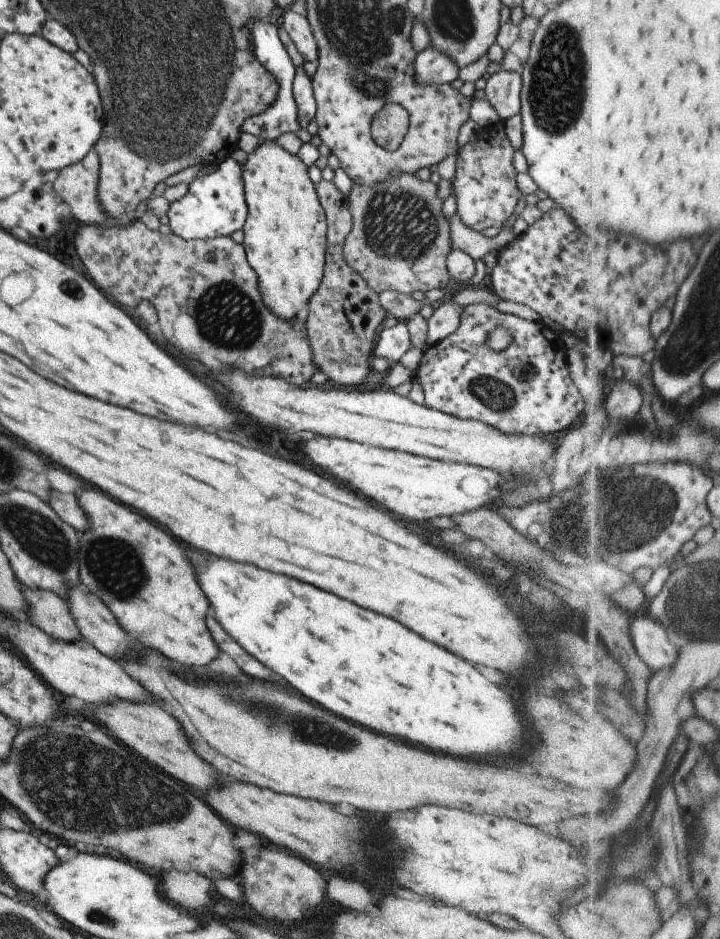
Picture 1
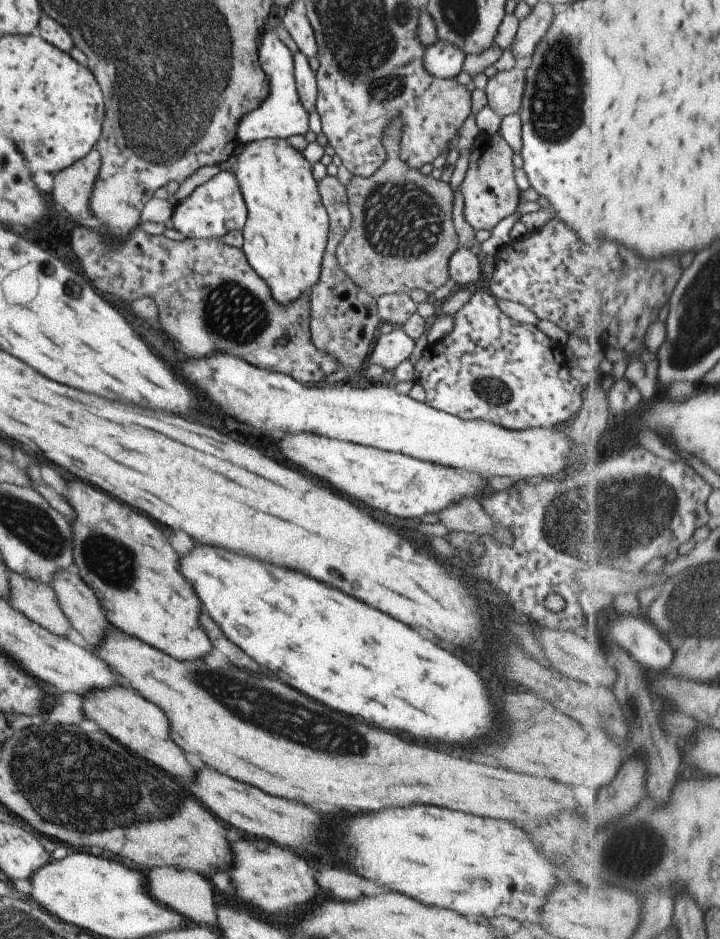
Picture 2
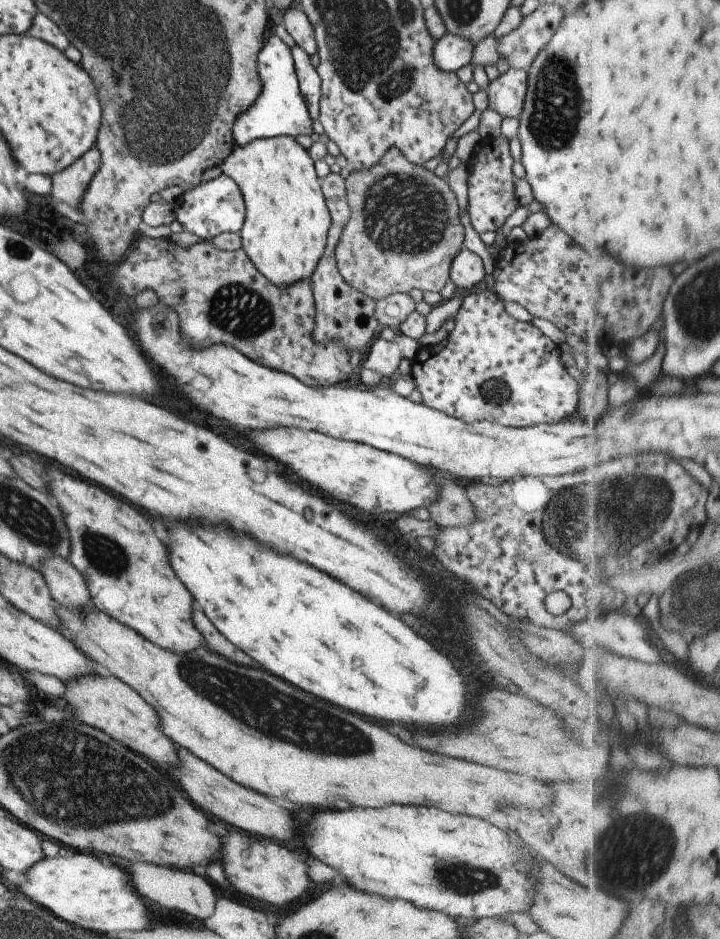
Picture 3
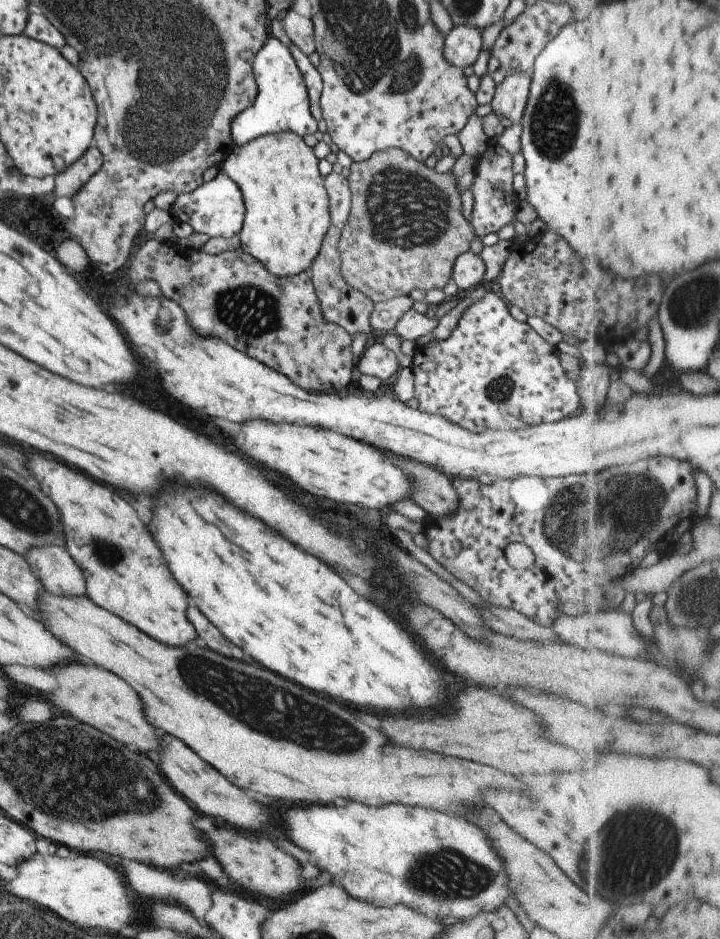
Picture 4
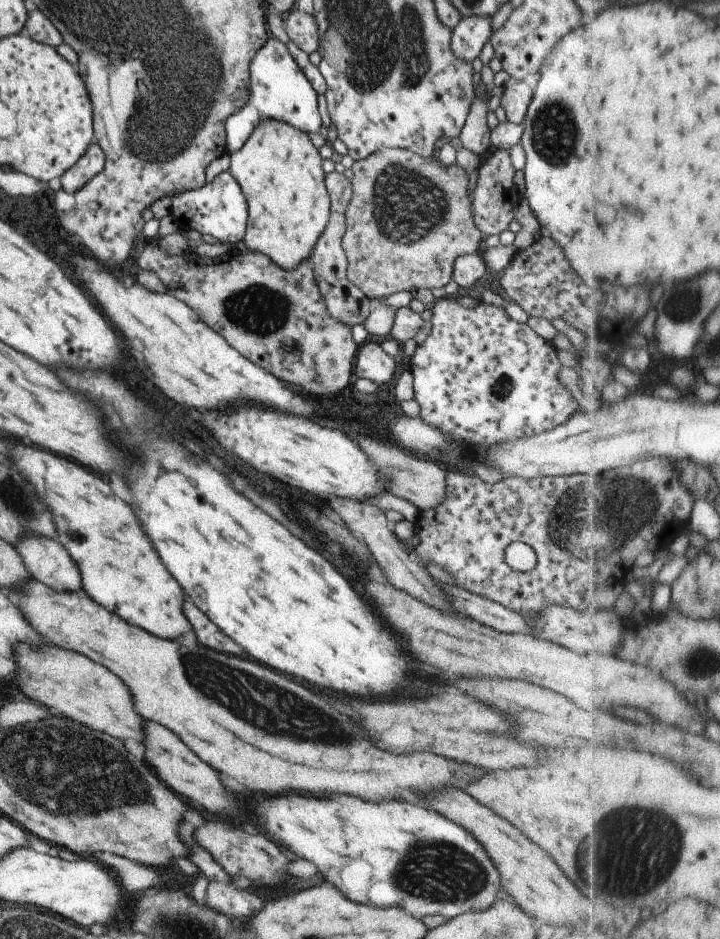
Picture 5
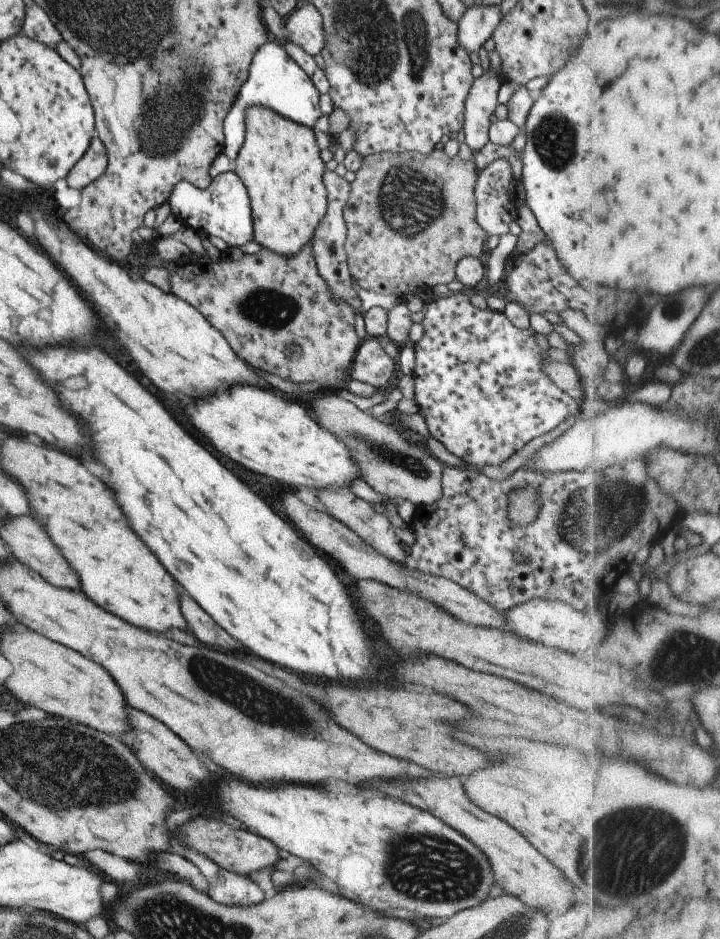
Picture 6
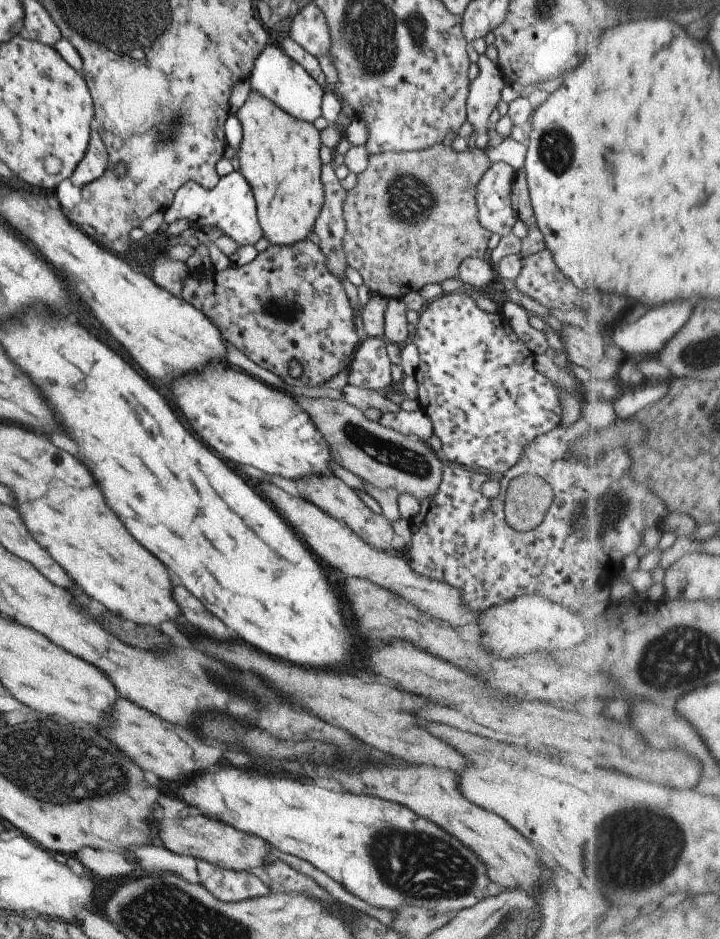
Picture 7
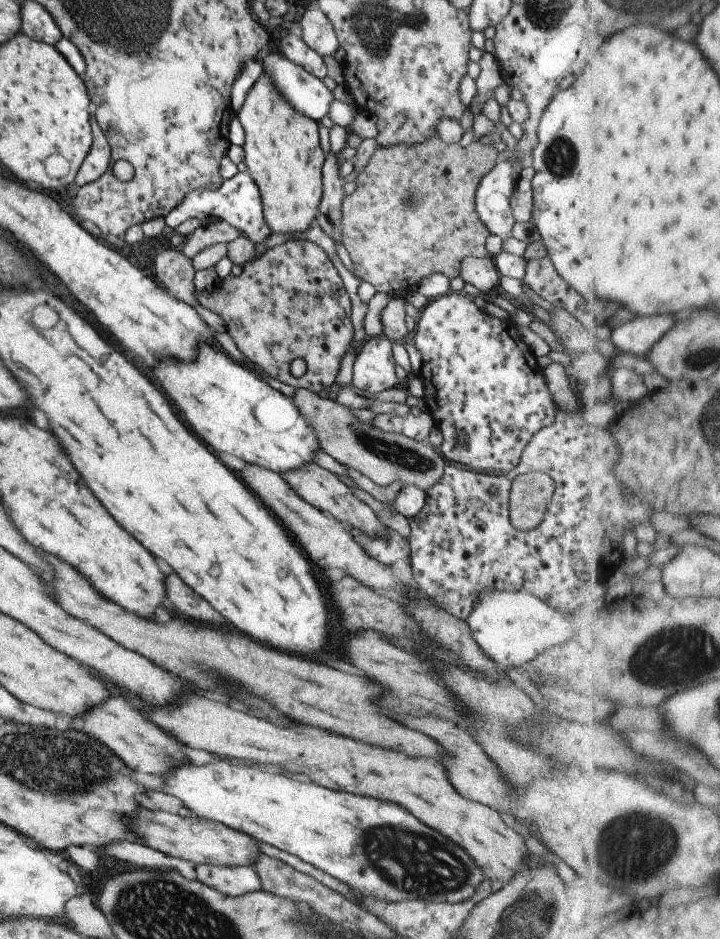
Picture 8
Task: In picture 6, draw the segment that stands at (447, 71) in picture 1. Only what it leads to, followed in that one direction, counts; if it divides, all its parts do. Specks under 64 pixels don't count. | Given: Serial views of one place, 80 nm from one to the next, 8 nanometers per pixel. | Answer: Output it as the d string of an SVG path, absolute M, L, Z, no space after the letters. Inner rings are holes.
M482 5L481 7L468 7L465 9L462 18L457 22L458 42L469 52L477 52L483 44L493 35L494 29L504 18L500 5Z

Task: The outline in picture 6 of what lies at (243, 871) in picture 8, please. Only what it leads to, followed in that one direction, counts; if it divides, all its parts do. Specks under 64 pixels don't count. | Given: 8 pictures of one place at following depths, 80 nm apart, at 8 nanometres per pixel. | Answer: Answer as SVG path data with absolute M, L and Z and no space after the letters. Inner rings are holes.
M180 847L180 851L202 871L208 883L206 893L217 903L228 906L236 904L242 907L264 900L264 891L250 879L250 876L220 868L207 856L194 849Z

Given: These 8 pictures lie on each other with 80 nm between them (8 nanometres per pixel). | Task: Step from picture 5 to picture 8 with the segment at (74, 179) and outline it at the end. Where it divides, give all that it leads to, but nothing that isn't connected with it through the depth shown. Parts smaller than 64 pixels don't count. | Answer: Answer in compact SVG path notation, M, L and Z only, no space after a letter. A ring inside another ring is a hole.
M93 113L91 129L93 130L93 143L74 180L79 187L98 180L111 164L111 146L108 137Z

